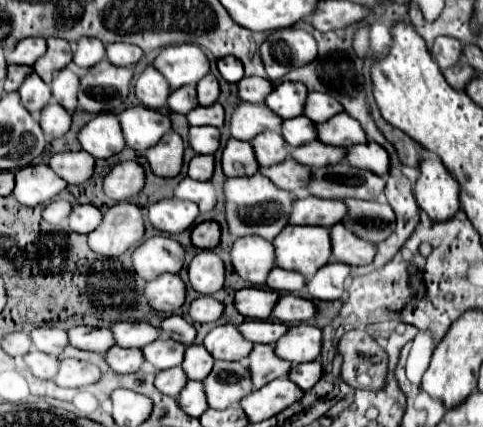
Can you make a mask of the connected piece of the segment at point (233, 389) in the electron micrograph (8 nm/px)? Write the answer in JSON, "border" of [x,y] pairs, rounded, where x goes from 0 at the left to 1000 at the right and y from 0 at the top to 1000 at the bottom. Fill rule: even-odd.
{"border":[[[445,845],[437,874],[420,888],[420,906],[429,944],[441,958],[482,953],[499,930],[524,916],[516,869],[499,845]]]}

